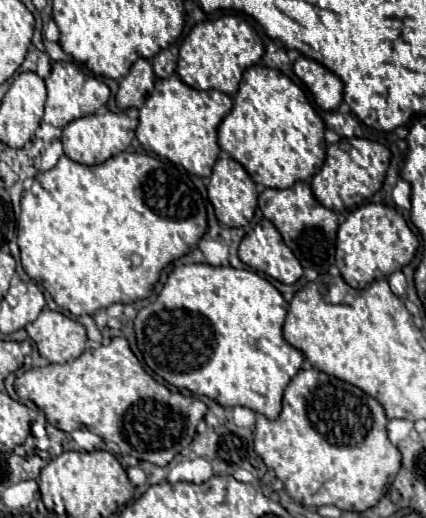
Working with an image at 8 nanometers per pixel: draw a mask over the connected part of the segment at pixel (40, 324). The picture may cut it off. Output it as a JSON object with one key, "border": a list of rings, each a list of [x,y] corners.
{"border":[[[44,308],[40,316],[26,326],[28,336],[36,342],[40,356],[48,362],[64,364],[76,360],[86,350],[86,328],[50,308]]]}

